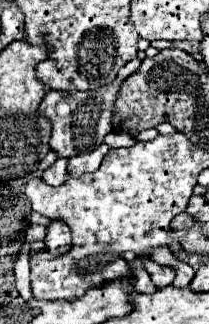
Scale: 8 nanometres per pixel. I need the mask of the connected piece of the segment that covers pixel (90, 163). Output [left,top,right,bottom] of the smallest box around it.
[68,143,110,175]

